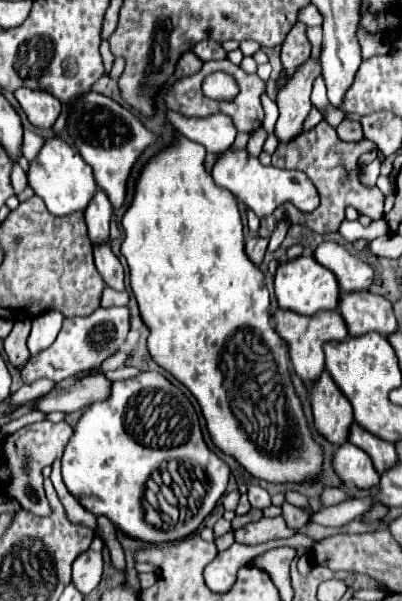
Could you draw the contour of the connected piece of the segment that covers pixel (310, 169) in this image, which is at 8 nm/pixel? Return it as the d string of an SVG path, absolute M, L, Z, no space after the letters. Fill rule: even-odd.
M325 120L319 122L315 128L311 128L309 132L293 138L289 144L279 144L277 150L273 152L273 164L277 168L295 168L305 172L311 182L317 186L317 192L321 196L321 206L315 212L301 212L301 210L293 210L293 206L283 206L283 210L287 210L289 218L293 224L299 226L307 226L313 232L325 234L325 232L337 232L341 222L345 220L345 208L353 206L359 214L365 214L373 220L383 216L383 202L385 196L383 192L373 186L367 188L361 184L359 180L359 156L367 150L373 148L373 142L369 140L359 140L359 142L343 142L337 138L335 128L331 128Z

